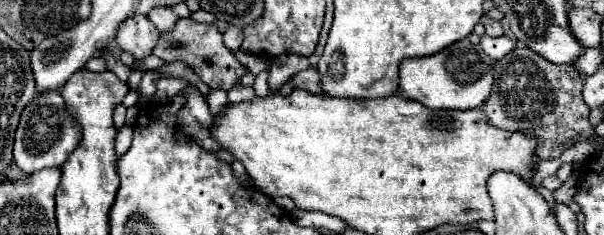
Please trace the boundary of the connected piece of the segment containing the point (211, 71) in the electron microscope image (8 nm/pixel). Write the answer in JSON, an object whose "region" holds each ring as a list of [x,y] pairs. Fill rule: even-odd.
{"region":[[[180,19],[176,27],[170,33],[160,35],[158,45],[154,49],[154,55],[164,59],[166,63],[182,61],[190,69],[198,73],[198,77],[210,87],[210,89],[224,89],[230,91],[248,71],[232,53],[226,49],[222,33],[218,31],[216,25],[206,25],[206,23],[196,23],[192,19]]]}

